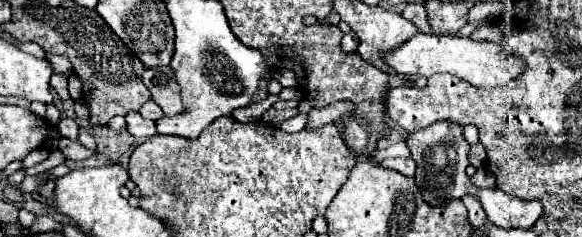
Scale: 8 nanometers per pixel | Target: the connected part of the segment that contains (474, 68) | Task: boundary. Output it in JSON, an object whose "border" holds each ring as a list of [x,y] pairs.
{"border":[[[414,34],[410,40],[406,40],[402,46],[380,54],[382,60],[394,72],[398,74],[420,74],[420,76],[432,76],[438,72],[454,74],[466,82],[470,82],[476,88],[492,88],[492,86],[504,86],[510,80],[514,80],[522,72],[522,62],[518,58],[506,56],[506,52],[492,42],[474,42],[470,38],[456,38],[456,36],[434,36],[434,34]]]}

